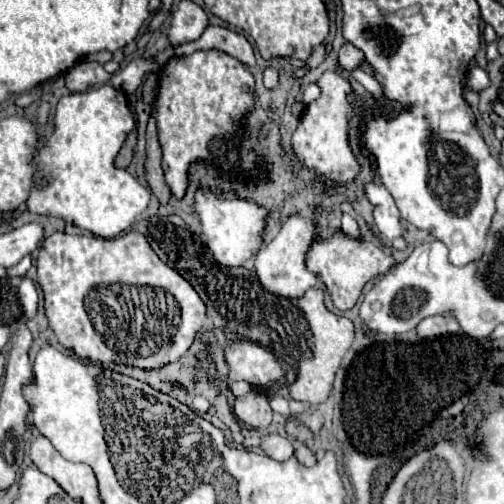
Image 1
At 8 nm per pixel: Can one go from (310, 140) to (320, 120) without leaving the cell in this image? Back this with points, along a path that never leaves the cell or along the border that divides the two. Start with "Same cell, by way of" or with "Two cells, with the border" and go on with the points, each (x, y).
Same cell, by way of (319, 131)

